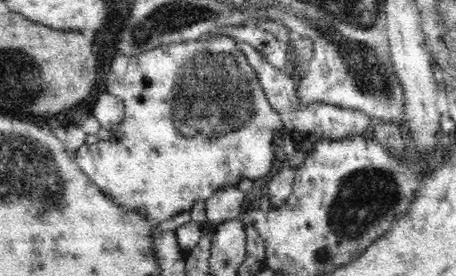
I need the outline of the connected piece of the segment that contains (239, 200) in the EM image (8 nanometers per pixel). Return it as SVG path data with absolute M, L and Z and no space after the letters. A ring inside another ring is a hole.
M225 185L225 187L217 189L213 196L207 199L206 216L213 226L213 230L223 221L241 217L244 195L237 186Z

